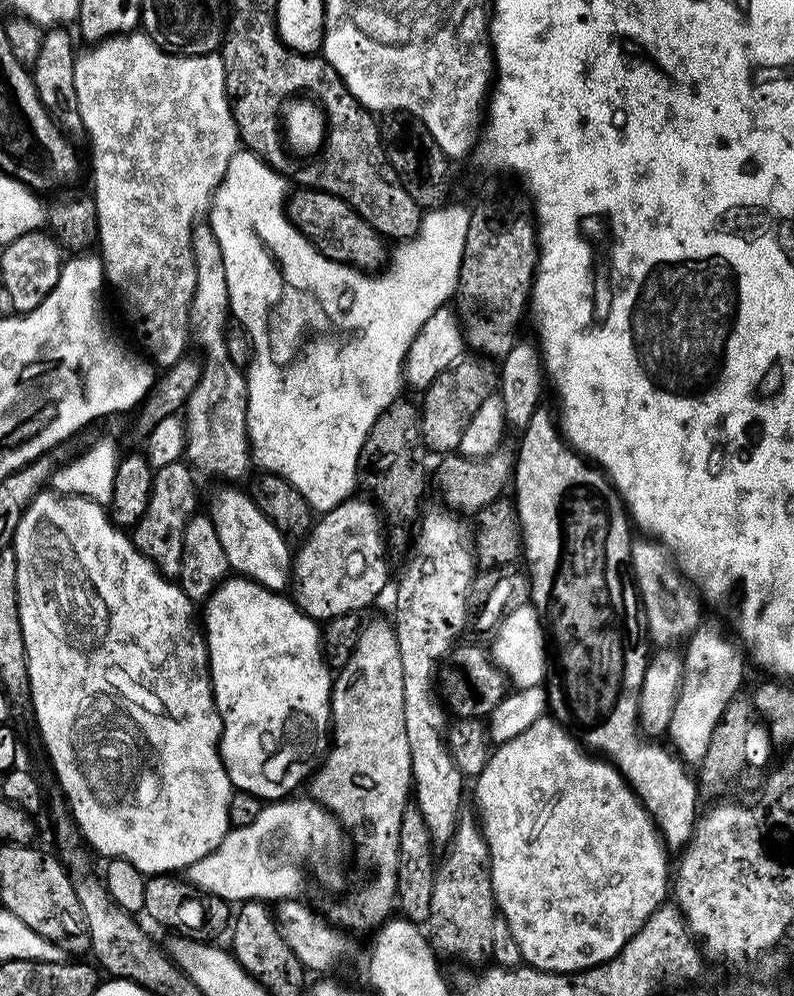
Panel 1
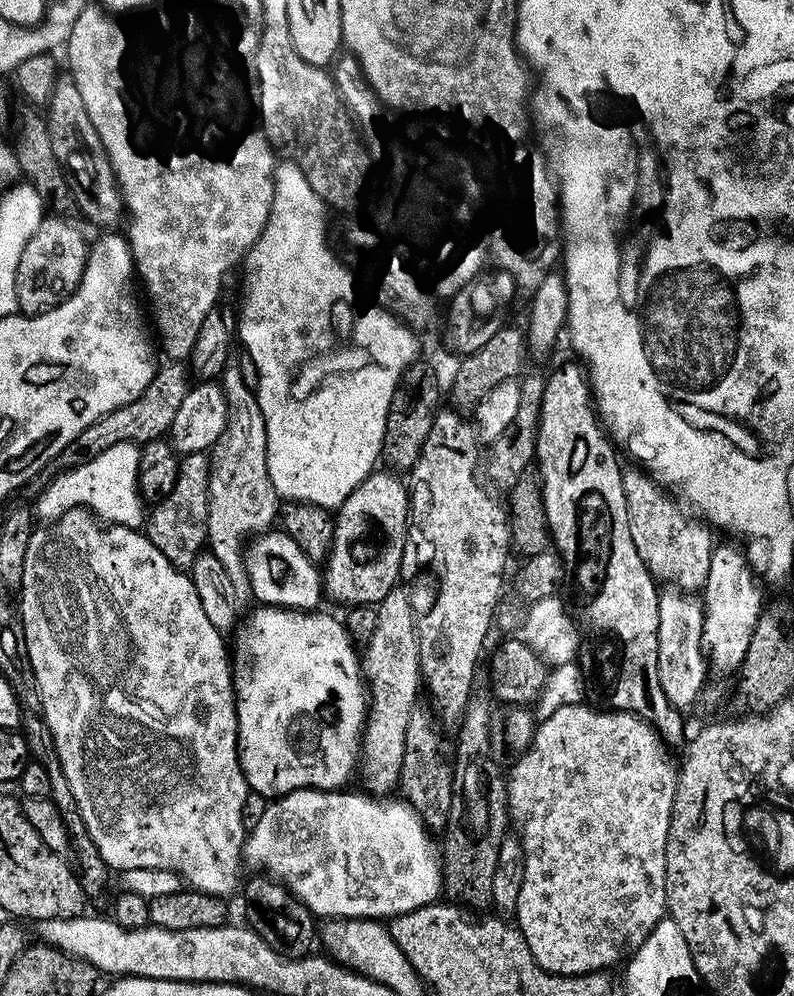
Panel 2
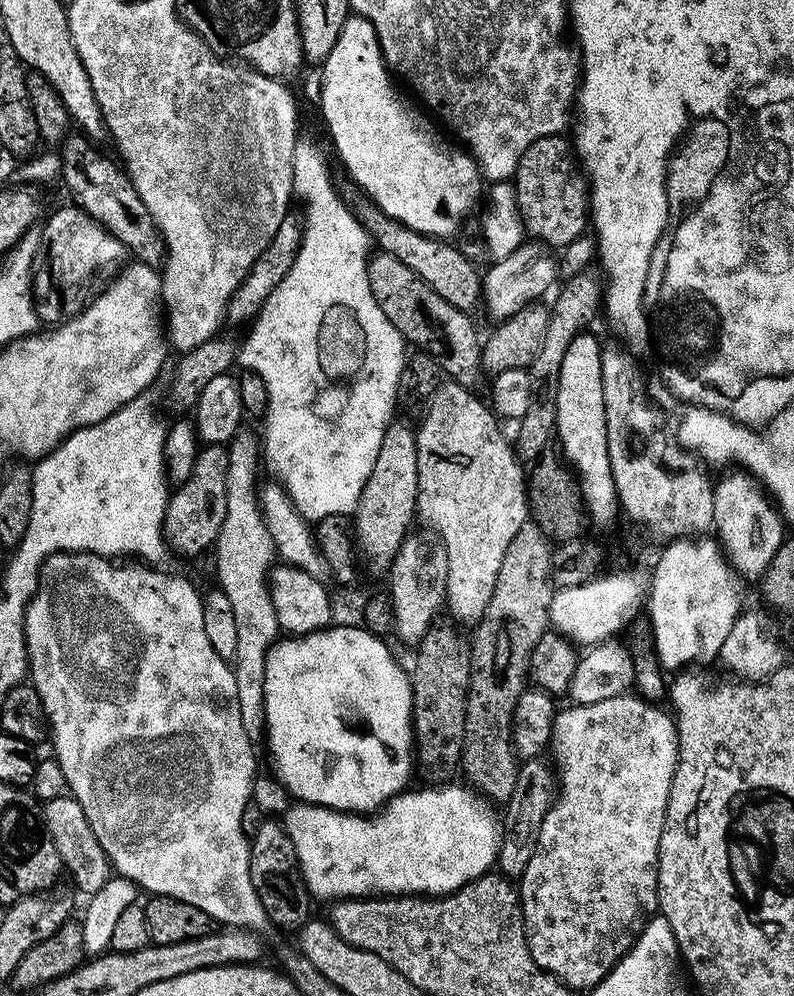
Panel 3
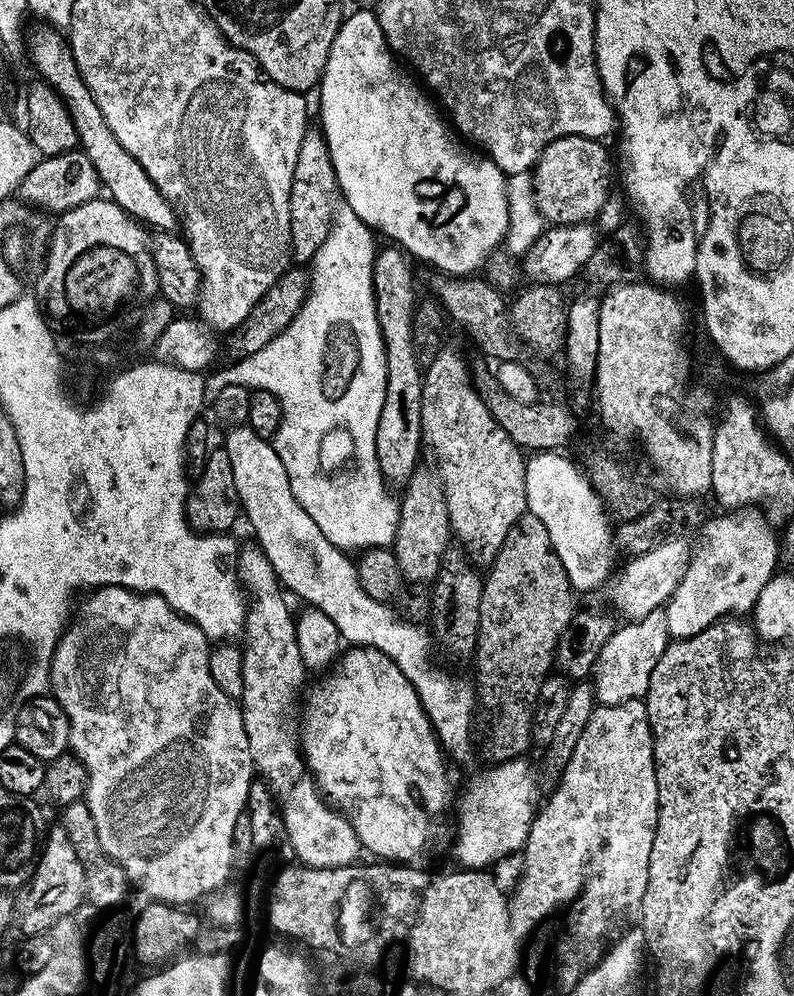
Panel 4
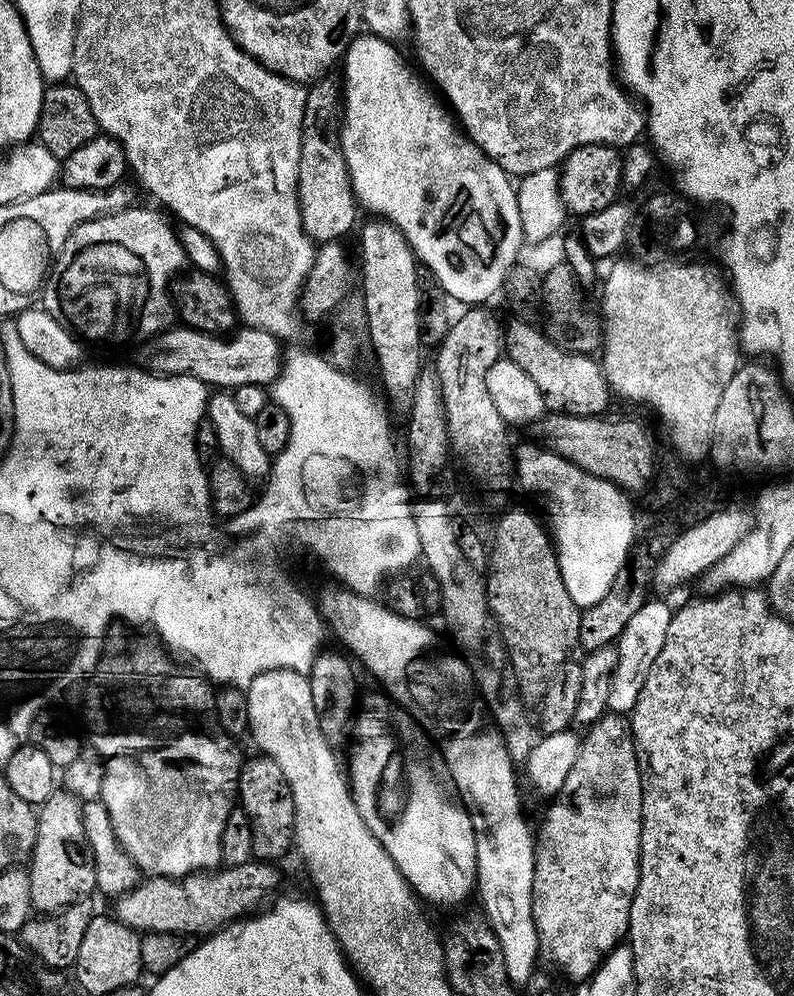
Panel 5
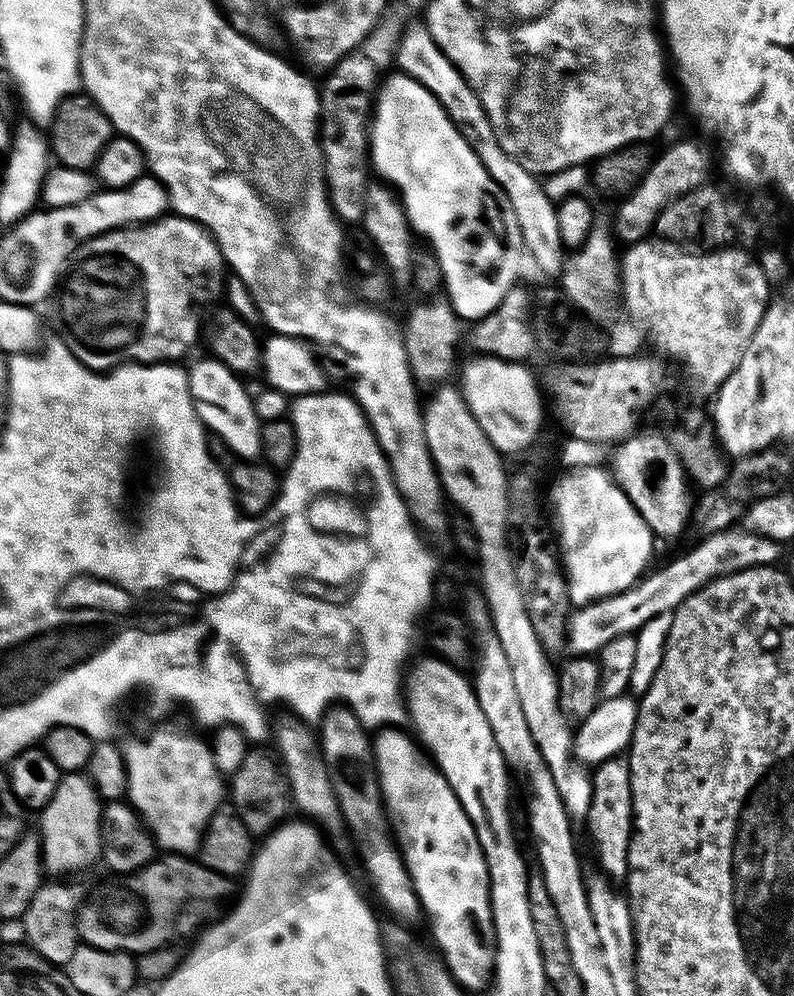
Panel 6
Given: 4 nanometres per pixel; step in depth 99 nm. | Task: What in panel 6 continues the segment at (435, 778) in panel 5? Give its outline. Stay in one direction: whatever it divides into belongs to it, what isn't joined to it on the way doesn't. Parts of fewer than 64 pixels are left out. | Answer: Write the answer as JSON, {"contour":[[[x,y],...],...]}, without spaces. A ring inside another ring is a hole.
{"contour":[[[384,726],[374,736],[374,771],[378,777],[383,807],[394,825],[395,843],[411,876],[412,887],[415,888],[427,919],[432,919],[432,932],[440,943],[439,951],[444,963],[452,970],[456,970],[459,964],[473,966],[484,955],[482,942],[487,938],[489,941],[493,935],[492,909],[488,903],[488,871],[484,855],[474,826],[446,778],[439,768],[425,759],[417,741],[400,731],[404,730],[396,726]]]}

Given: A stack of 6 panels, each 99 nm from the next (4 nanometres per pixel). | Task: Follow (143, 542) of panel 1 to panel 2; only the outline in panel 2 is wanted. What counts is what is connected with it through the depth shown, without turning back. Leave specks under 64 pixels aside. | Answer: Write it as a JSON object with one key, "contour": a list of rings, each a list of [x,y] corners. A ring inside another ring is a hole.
{"contour":[[[207,451],[186,453],[180,456],[174,490],[157,504],[151,505],[146,516],[146,535],[175,568],[191,569],[208,539],[208,487],[210,486],[210,456]]]}

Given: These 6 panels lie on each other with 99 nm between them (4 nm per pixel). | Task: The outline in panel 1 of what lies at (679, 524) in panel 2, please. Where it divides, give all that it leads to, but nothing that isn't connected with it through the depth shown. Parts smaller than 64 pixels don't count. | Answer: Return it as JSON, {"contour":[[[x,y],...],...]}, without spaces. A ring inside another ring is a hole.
{"contour":[[[636,538],[632,541],[630,572],[642,605],[646,632],[656,646],[672,646],[675,640],[691,637],[702,623],[700,617],[701,597],[674,563],[673,557],[657,541],[651,538]]]}

